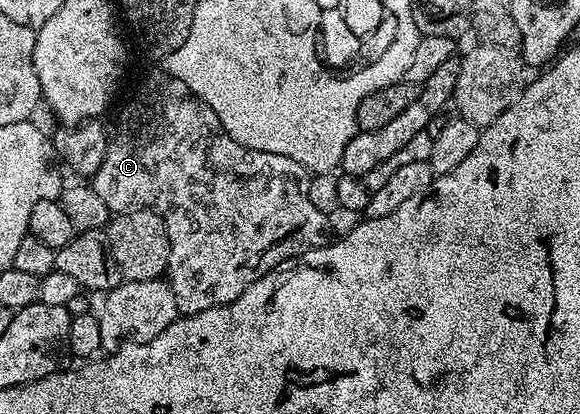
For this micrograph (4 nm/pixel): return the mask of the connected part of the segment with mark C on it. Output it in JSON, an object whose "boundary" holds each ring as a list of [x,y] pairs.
{"boundary":[[[163,70],[152,72],[136,89],[132,92],[132,97],[120,108],[120,117],[116,120],[116,129],[113,127],[108,134],[108,145],[106,146],[106,158],[102,158],[102,166],[90,178],[93,190],[102,197],[102,202],[106,202],[109,213],[115,214],[121,209],[129,208],[150,208],[164,220],[166,234],[170,238],[170,262],[166,273],[166,282],[171,286],[176,303],[176,311],[180,316],[193,316],[202,310],[217,308],[223,304],[234,302],[249,288],[258,278],[265,276],[270,270],[274,270],[292,256],[301,256],[304,252],[309,252],[315,248],[329,243],[328,220],[329,217],[322,210],[317,210],[314,202],[310,202],[308,193],[308,181],[310,173],[294,158],[286,158],[282,154],[270,154],[262,150],[254,150],[234,142],[220,126],[218,114],[206,106],[197,98],[190,86],[186,82],[178,82],[171,74]]]}

